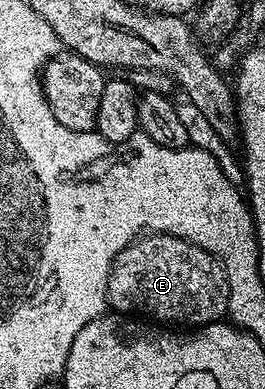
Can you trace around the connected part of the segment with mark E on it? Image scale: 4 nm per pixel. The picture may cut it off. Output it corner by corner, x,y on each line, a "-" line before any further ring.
144,233
113,261
107,302
115,313
134,313
159,325
194,329
220,322
231,307
231,294
227,270
214,255
181,237

